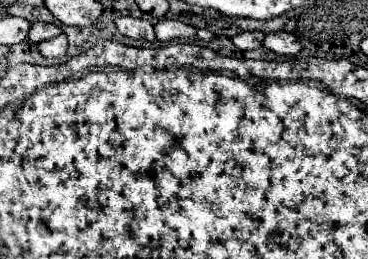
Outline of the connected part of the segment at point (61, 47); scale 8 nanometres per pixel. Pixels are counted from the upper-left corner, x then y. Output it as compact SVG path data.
M61 33L53 39L47 39L43 43L39 43L39 53L47 59L61 59L67 53L67 37Z

